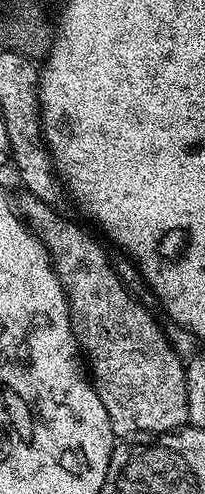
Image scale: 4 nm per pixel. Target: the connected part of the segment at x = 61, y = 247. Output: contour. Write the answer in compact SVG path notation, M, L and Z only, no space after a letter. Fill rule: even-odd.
M25 191L19 194L16 197L18 215L42 241L42 246L50 256L50 265L66 289L72 331L88 362L88 373L96 395L100 395L100 403L104 403L104 411L108 411L108 423L115 438L130 439L133 438L130 437L133 433L161 435L183 428L187 424L188 415L186 366L183 358L178 358L177 351L166 342L166 337L162 334L161 327L154 322L153 315L140 302L134 301L133 295L126 290L129 289L127 282L113 268L106 266L105 251L84 230L77 229L72 222L61 217L49 202Z

